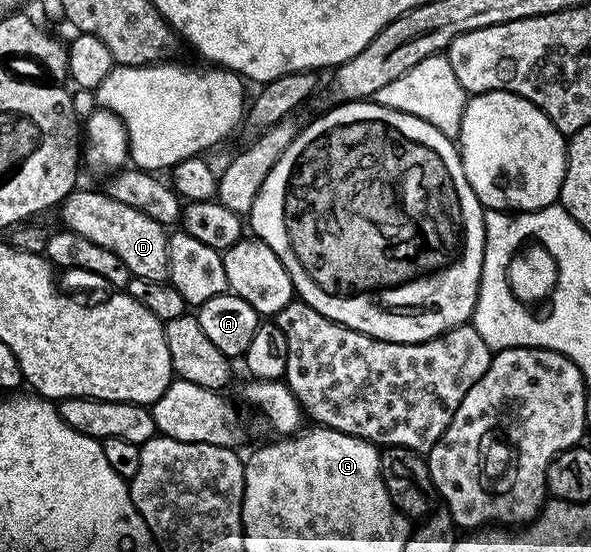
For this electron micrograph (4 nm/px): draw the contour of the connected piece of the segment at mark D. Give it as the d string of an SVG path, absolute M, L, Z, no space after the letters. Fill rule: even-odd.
M77 188L60 203L58 213L63 229L72 230L78 236L86 236L100 247L114 252L122 264L131 272L133 278L165 281L168 277L168 239L169 231L158 220L150 220L138 208L118 204L106 192Z

